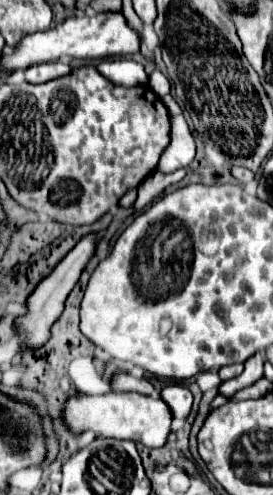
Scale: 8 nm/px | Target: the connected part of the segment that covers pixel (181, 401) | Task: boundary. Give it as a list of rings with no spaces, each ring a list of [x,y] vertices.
[[[166,386],[162,390],[162,400],[168,404],[172,418],[186,418],[192,408],[192,394],[184,386]]]

